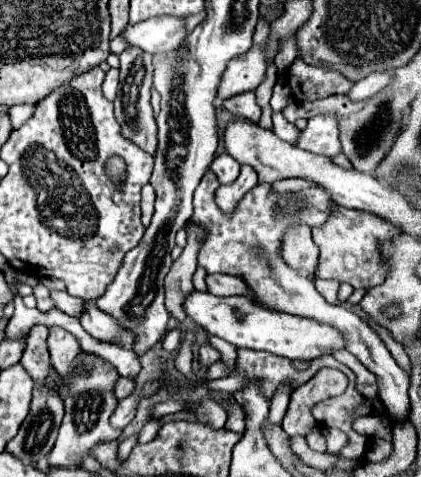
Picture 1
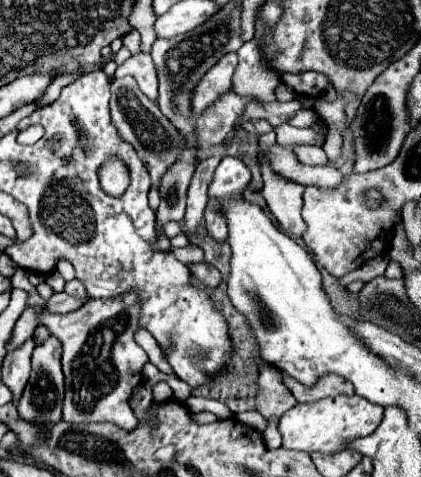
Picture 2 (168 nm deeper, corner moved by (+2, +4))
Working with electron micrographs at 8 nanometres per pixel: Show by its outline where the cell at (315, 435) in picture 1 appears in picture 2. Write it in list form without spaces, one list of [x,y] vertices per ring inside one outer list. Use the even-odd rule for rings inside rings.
[[[340,395],[340,397],[326,397],[314,403],[296,403],[280,417],[278,431],[282,435],[284,449],[296,449],[306,453],[318,451],[324,455],[334,455],[344,449],[344,441],[352,437],[352,431],[354,431],[354,439],[366,437],[378,429],[382,417],[384,417],[382,407],[372,405],[366,399],[360,399],[358,395],[352,397]]]

